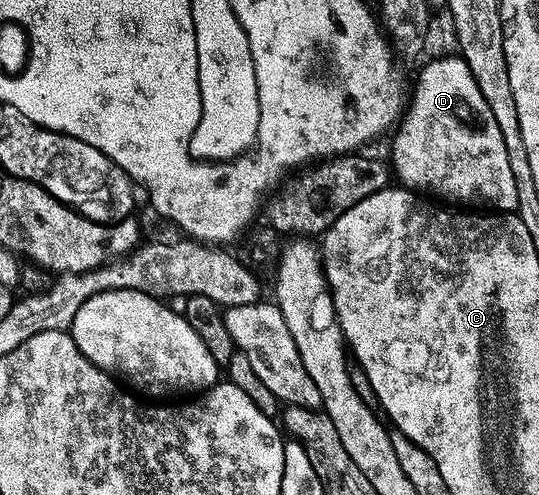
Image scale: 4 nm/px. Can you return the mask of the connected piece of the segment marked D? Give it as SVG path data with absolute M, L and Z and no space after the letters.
M461 56L438 59L423 69L395 137L392 167L397 180L411 192L428 195L432 191L452 201L476 203L484 205L478 207L504 213L515 214L519 210L517 179L511 170L502 131L486 97L482 95L475 75Z

